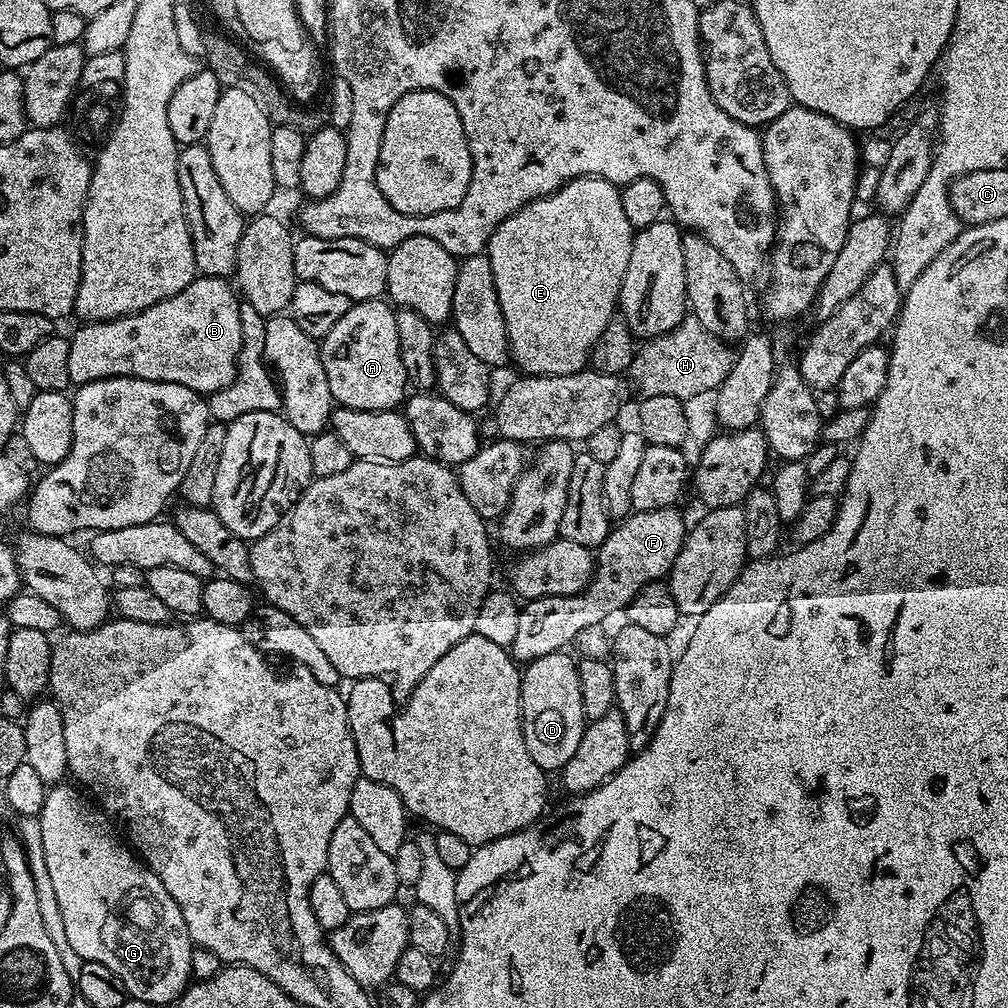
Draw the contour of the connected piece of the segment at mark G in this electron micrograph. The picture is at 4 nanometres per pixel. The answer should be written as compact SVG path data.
M68 782L51 785L46 794L46 802L40 811L39 820L42 826L43 853L46 856L47 871L50 873L51 883L54 885L55 897L58 898L58 907L62 912L63 925L66 928L64 944L67 947L72 947L73 954L80 956L81 961L102 962L102 966L106 966L106 970L118 974L118 978L122 978L122 986L127 990L131 999L150 1002L154 1006L168 1003L168 1005L171 1005L179 1000L180 995L184 993L185 988L190 983L192 975L190 958L194 945L190 934L186 930L182 910L178 910L178 902L174 902L174 898L170 898L166 886L162 886L160 879L150 871L147 864L134 855L131 847L118 835L112 821L100 811L99 807L79 787Z

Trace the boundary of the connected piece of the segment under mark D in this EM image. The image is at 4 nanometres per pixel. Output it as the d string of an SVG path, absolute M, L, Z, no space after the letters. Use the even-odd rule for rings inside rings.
M567 651L542 654L523 665L520 677L520 721L524 723L526 750L548 774L564 769L574 758L586 727L580 665L568 655Z

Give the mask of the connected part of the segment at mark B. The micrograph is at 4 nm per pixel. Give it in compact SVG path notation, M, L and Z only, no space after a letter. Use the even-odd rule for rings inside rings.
M197 275L190 286L186 286L186 290L178 290L178 294L136 312L133 316L81 323L81 328L76 333L71 333L68 342L72 384L79 386L100 379L129 376L154 382L180 383L201 394L222 390L234 382L238 354L242 350L240 305L241 301L227 279Z

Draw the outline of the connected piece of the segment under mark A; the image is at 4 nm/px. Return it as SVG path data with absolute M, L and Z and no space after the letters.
M387 299L353 303L352 308L346 310L346 314L342 314L342 319L331 328L330 334L326 334L324 339L319 341L318 347L322 366L326 370L326 382L330 382L330 394L339 407L386 412L395 409L405 399L404 387L409 387L410 381L408 371L402 366L396 313Z

